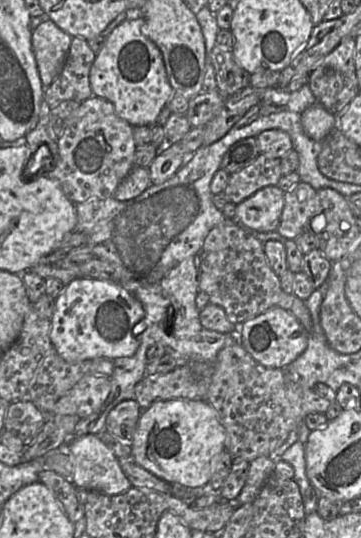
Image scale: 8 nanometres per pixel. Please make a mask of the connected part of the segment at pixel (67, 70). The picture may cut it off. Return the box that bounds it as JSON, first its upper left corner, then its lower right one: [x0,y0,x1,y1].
[44,38,95,107]

